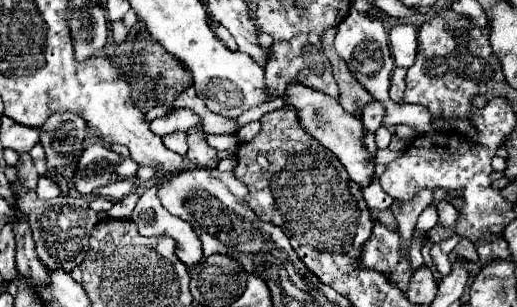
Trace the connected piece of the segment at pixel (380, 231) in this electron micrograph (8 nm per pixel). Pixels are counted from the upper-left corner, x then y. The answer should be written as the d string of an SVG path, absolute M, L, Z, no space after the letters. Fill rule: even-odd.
M375 223L371 239L365 243L361 253L361 265L365 269L377 269L389 273L391 281L397 283L401 291L407 291L411 281L409 259L401 259L399 251L399 231L389 231L385 225Z

